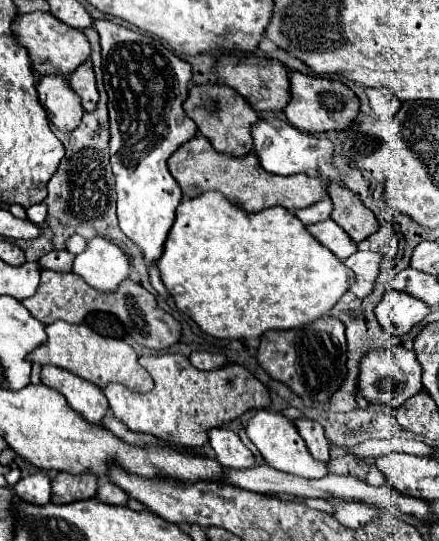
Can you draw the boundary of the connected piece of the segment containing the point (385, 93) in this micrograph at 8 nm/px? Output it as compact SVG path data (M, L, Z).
M365 87L365 93L369 97L369 105L371 109L379 115L379 117L393 117L399 107L401 107L401 101L389 91L389 89L371 89L371 87Z

